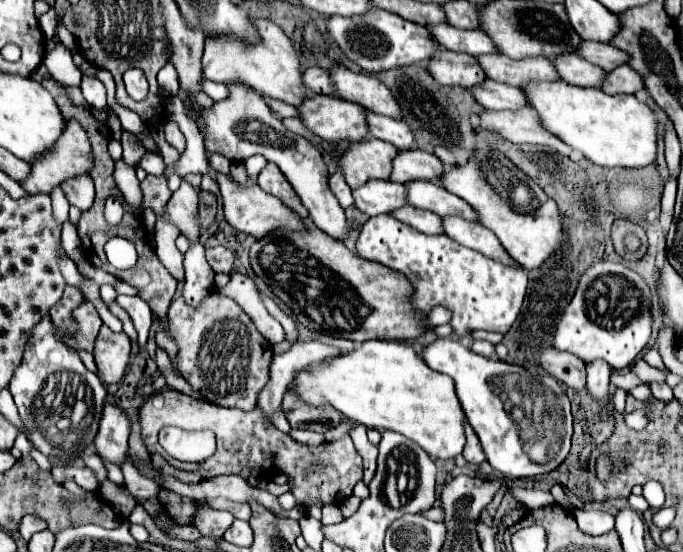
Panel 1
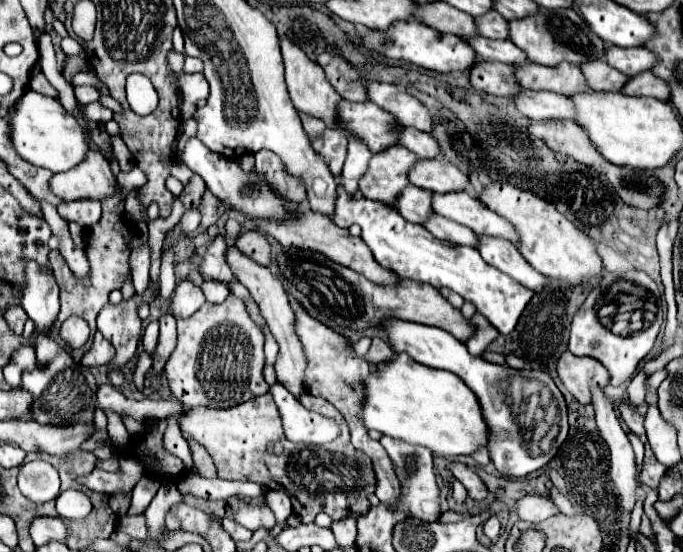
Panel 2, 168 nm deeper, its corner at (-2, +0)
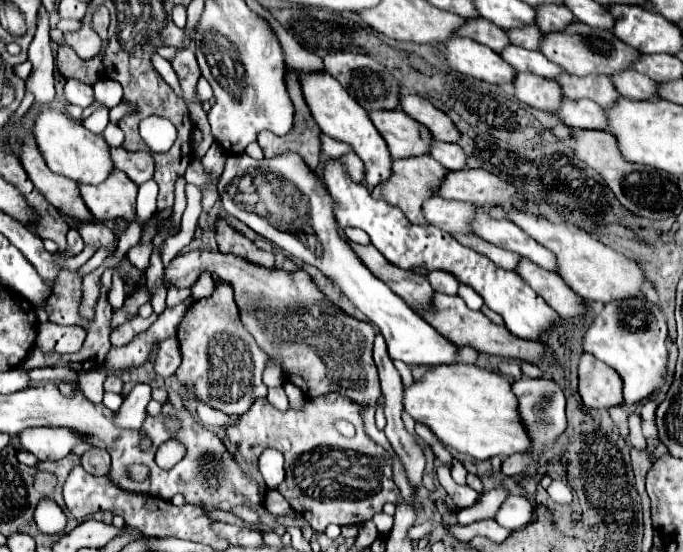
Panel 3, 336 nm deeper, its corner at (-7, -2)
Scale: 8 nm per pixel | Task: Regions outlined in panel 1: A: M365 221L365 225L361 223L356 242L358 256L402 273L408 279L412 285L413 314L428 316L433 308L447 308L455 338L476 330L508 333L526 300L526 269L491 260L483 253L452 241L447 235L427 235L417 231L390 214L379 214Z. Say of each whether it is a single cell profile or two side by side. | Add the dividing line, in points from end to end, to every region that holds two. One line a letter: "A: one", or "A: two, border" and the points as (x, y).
A: one

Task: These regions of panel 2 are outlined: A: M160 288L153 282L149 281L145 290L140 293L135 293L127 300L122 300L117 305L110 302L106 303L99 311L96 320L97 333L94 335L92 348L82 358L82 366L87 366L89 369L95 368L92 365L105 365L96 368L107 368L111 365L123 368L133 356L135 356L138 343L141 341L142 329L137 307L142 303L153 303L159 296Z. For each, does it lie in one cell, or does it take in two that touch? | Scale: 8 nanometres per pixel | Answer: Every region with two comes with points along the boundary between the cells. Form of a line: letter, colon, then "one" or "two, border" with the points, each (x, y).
A: two, border (97, 330), (115, 349), (111, 364)

